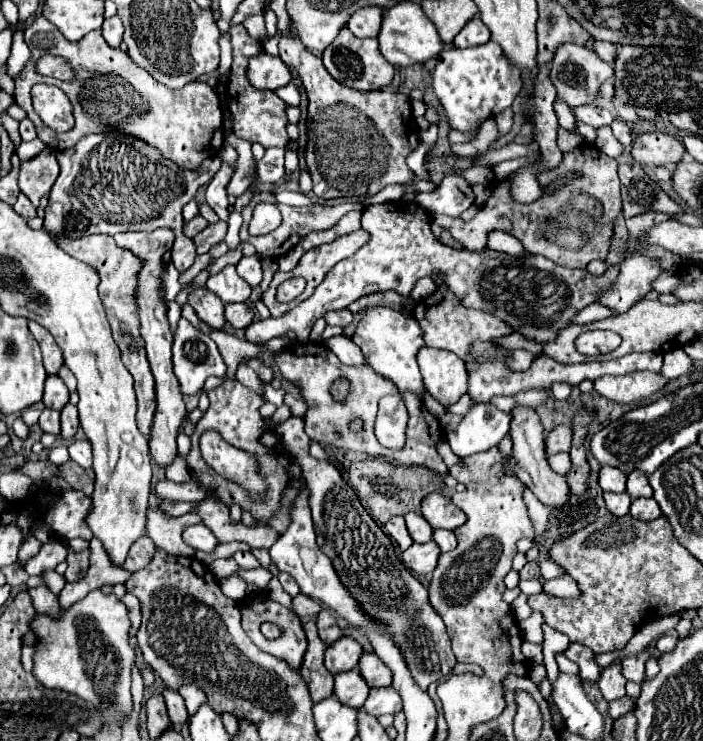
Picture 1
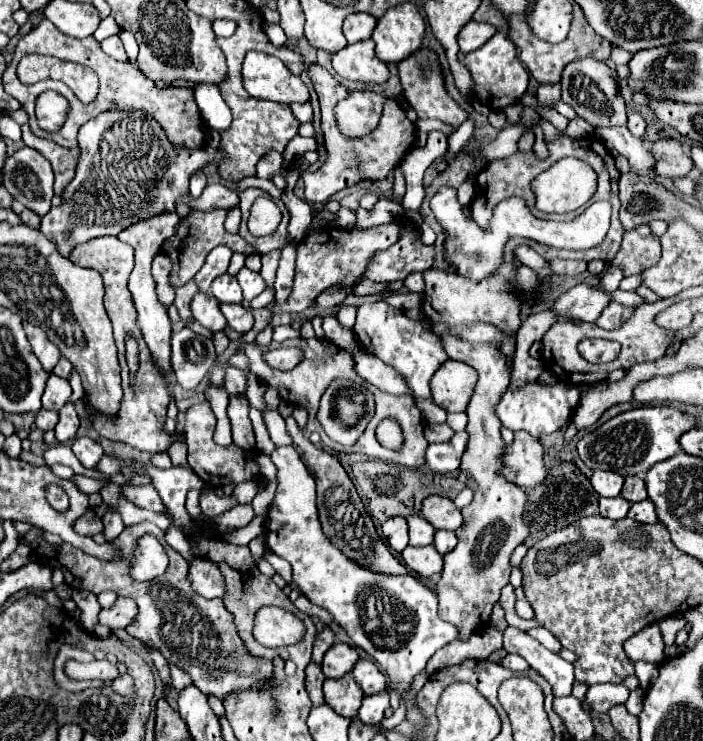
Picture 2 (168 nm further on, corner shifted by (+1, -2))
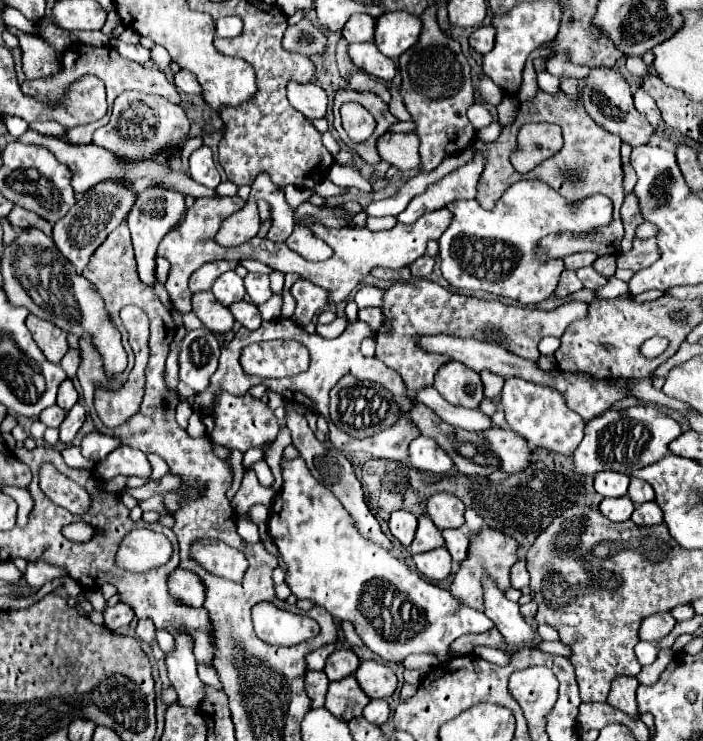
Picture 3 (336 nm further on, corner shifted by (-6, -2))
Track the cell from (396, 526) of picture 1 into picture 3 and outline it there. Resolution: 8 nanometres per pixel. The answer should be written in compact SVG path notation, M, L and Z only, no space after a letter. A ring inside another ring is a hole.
M407 511L391 513L389 531L393 533L393 537L397 537L401 541L403 547L411 545L413 537L415 537L415 529L417 529L417 517L413 513L407 513Z

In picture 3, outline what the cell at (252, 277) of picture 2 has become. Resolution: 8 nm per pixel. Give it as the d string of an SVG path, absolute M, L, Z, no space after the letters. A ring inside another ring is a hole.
M247 273L245 281L245 291L251 297L251 303L261 305L265 301L271 299L271 289L269 289L269 275L261 275L261 273Z

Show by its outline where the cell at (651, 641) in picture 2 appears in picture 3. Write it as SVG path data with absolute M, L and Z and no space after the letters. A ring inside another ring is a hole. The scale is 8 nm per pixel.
M659 613L659 615L651 615L641 623L641 631L639 637L643 641L657 641L663 639L665 635L671 633L671 629L675 627L675 619L671 613Z

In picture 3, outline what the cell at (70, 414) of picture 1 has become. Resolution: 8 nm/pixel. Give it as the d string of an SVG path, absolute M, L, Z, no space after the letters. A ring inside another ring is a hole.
M77 403L69 413L67 413L67 417L65 417L65 421L63 421L63 425L59 427L59 435L61 435L61 443L65 443L65 445L69 445L73 439L75 439L75 435L77 435L77 431L81 429L81 425L83 425L83 421L85 421L85 409Z

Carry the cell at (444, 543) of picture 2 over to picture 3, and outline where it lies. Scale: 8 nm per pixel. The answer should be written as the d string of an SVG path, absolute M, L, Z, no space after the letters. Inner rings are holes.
M445 529L443 537L445 537L445 547L451 553L453 561L461 563L467 557L467 549L469 549L469 537L465 529Z

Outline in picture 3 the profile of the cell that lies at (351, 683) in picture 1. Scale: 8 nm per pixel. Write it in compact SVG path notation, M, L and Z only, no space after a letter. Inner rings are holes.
M353 675L329 683L329 691L327 691L327 699L325 699L325 707L339 719L343 721L351 721L353 717L359 717L363 707L369 703L367 695L361 691L357 679Z

